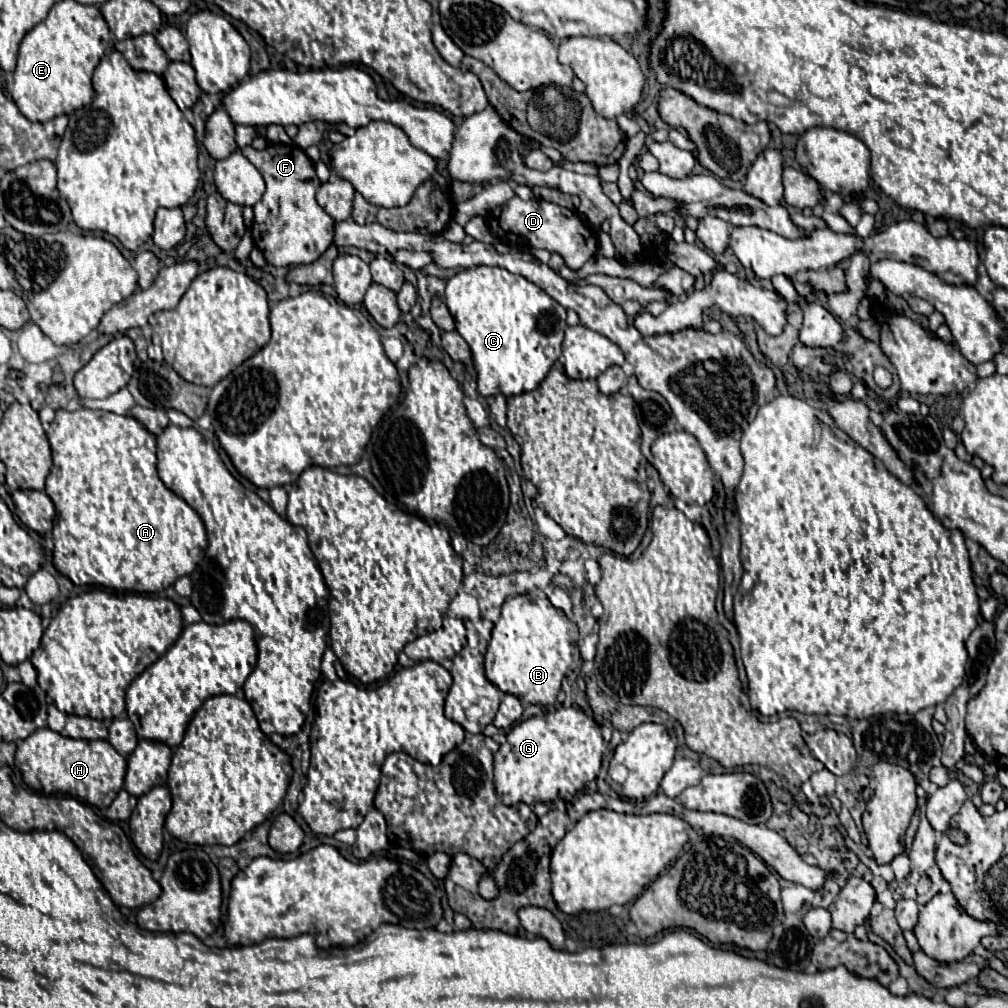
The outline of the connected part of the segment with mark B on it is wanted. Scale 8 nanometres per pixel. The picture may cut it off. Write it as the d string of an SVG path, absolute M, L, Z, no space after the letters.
M516 595L512 599L506 599L502 605L502 613L498 623L492 629L492 639L488 643L484 655L485 675L504 693L516 695L524 703L532 705L550 705L556 701L556 695L560 691L562 679L566 677L566 671L572 663L572 635L570 635L572 623L566 619L566 615L556 609L546 597L536 595Z

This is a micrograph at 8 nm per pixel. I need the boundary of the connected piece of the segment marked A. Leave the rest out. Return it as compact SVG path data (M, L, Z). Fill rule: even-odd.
M60 409L56 411L56 419L52 421L48 429L48 441L52 447L52 457L54 457L54 467L46 479L46 493L52 499L56 509L54 518L52 537L54 540L54 567L63 576L72 579L76 586L97 585L105 589L134 593L158 593L164 591L166 587L174 585L176 579L192 573L198 565L198 561L204 557L204 551L208 547L206 541L206 529L200 519L200 515L178 495L174 495L158 477L156 473L156 439L144 429L142 423L138 423L134 417L128 415L116 415L108 411L94 411L94 409L78 409L78 411L66 411Z

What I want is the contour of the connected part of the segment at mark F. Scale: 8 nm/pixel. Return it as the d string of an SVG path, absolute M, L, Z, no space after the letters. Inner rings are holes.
M268 145L264 151L244 147L240 151L266 181L266 193L254 205L252 235L256 247L274 267L290 267L316 261L334 241L334 221L316 203L316 189L320 181L316 177L314 163L300 147L290 145Z

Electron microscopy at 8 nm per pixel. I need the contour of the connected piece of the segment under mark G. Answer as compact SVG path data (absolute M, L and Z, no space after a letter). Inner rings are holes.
M560 707L541 716L520 721L510 729L506 739L508 741L500 745L498 753L494 755L494 785L504 805L518 805L518 803L534 805L534 803L553 802L558 798L565 799L566 795L575 795L588 782L595 780L601 769L604 751L602 729L593 718L574 707L570 709Z

